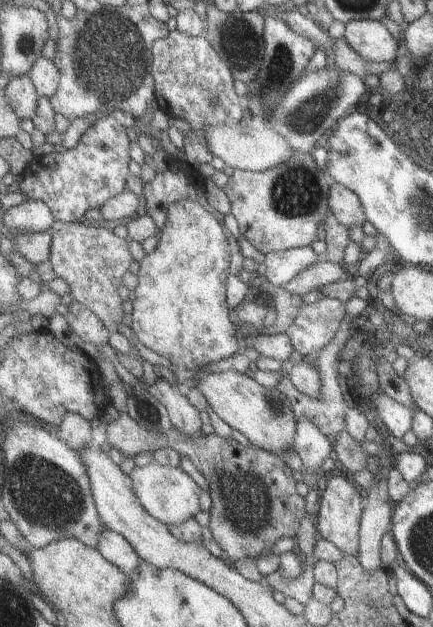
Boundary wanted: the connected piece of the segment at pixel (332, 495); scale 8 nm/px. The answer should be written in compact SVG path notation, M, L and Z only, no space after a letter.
M325 472L321 484L319 510L317 515L314 515L318 536L333 543L337 549L341 549L346 555L355 556L359 542L357 533L365 505L365 500L357 489L358 485L354 483L352 478L335 477L329 472Z

